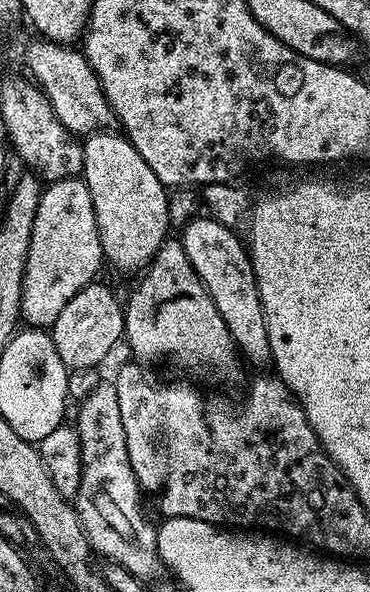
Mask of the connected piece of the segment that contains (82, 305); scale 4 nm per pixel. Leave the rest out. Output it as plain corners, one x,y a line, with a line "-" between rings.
93,282
78,290
70,302
62,309
62,314
50,327
50,335
69,370
95,369
112,352
116,343
121,343
124,335
124,309
122,300
115,296
104,284

